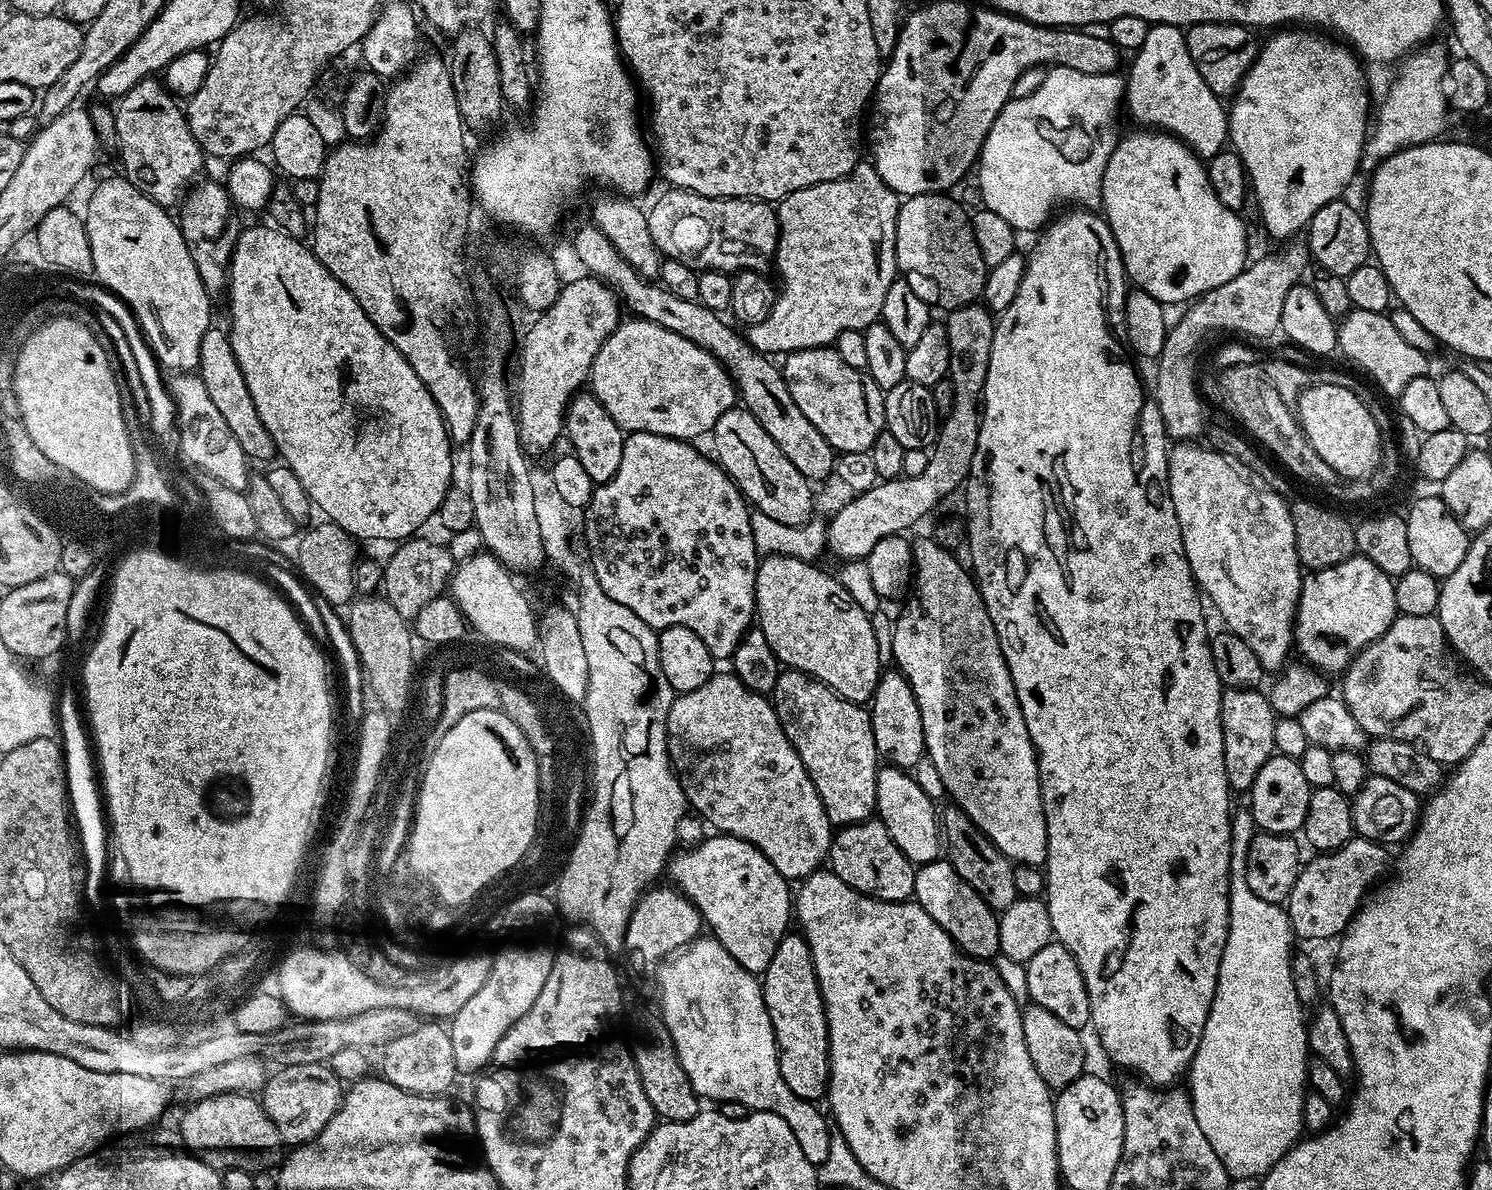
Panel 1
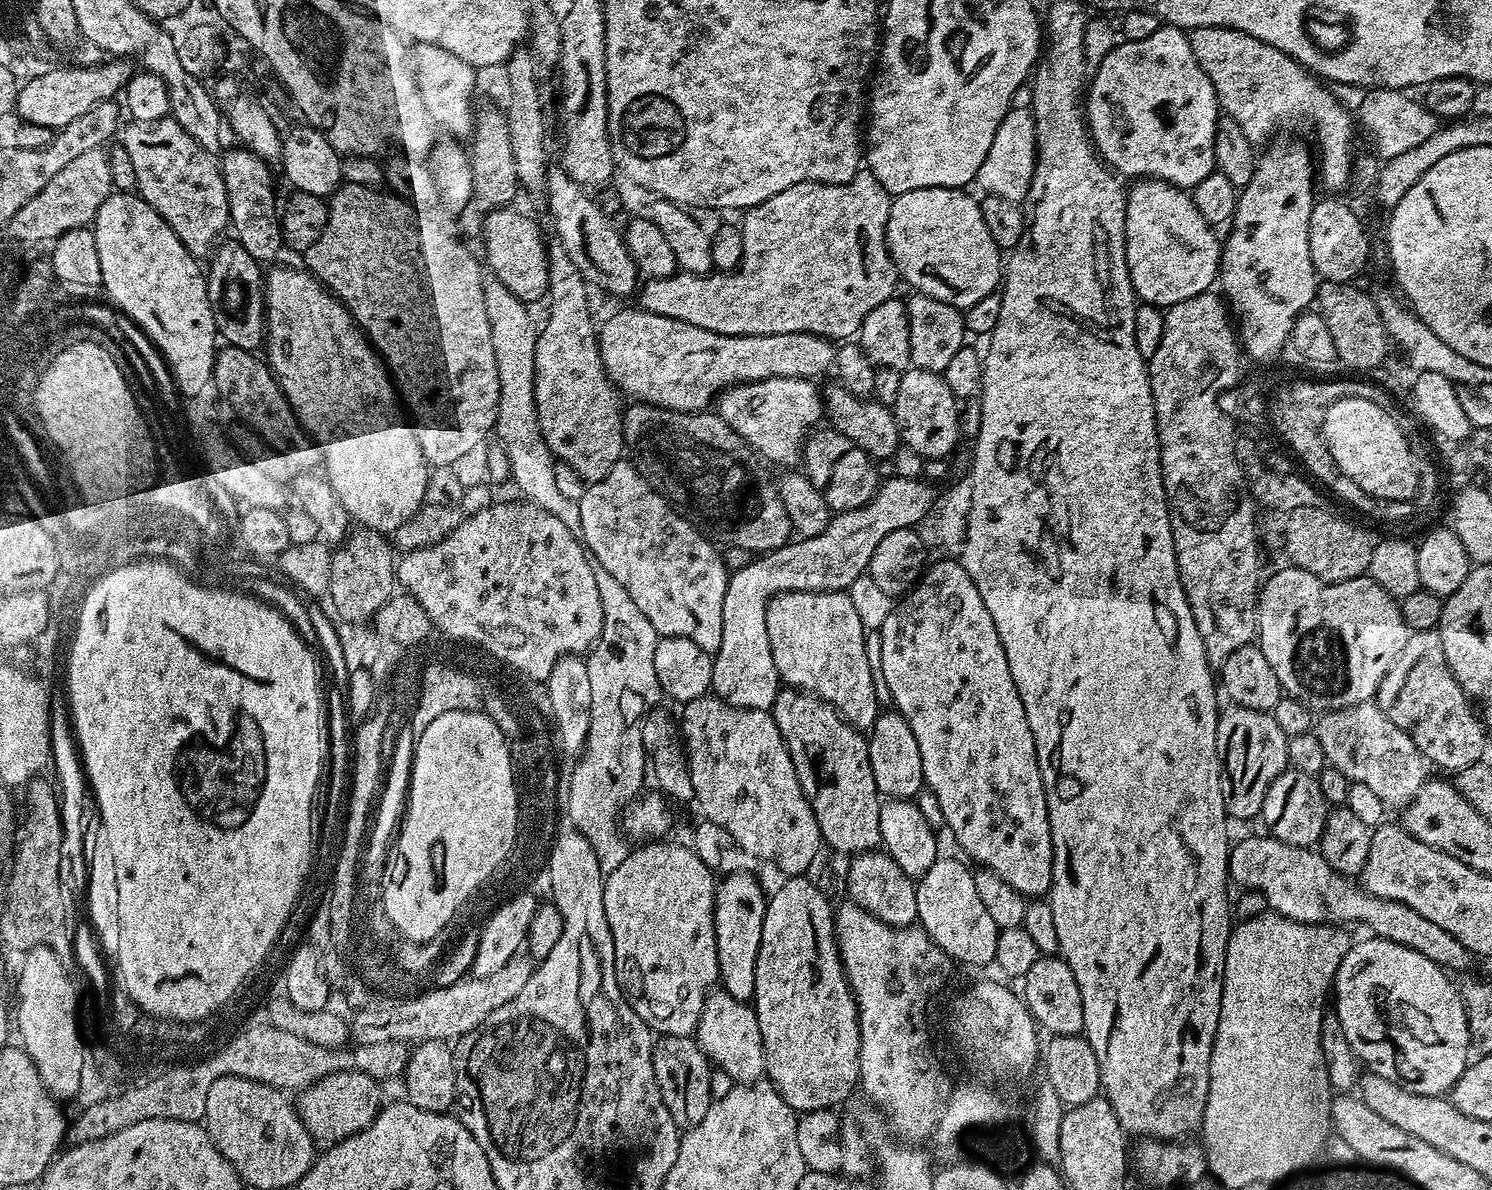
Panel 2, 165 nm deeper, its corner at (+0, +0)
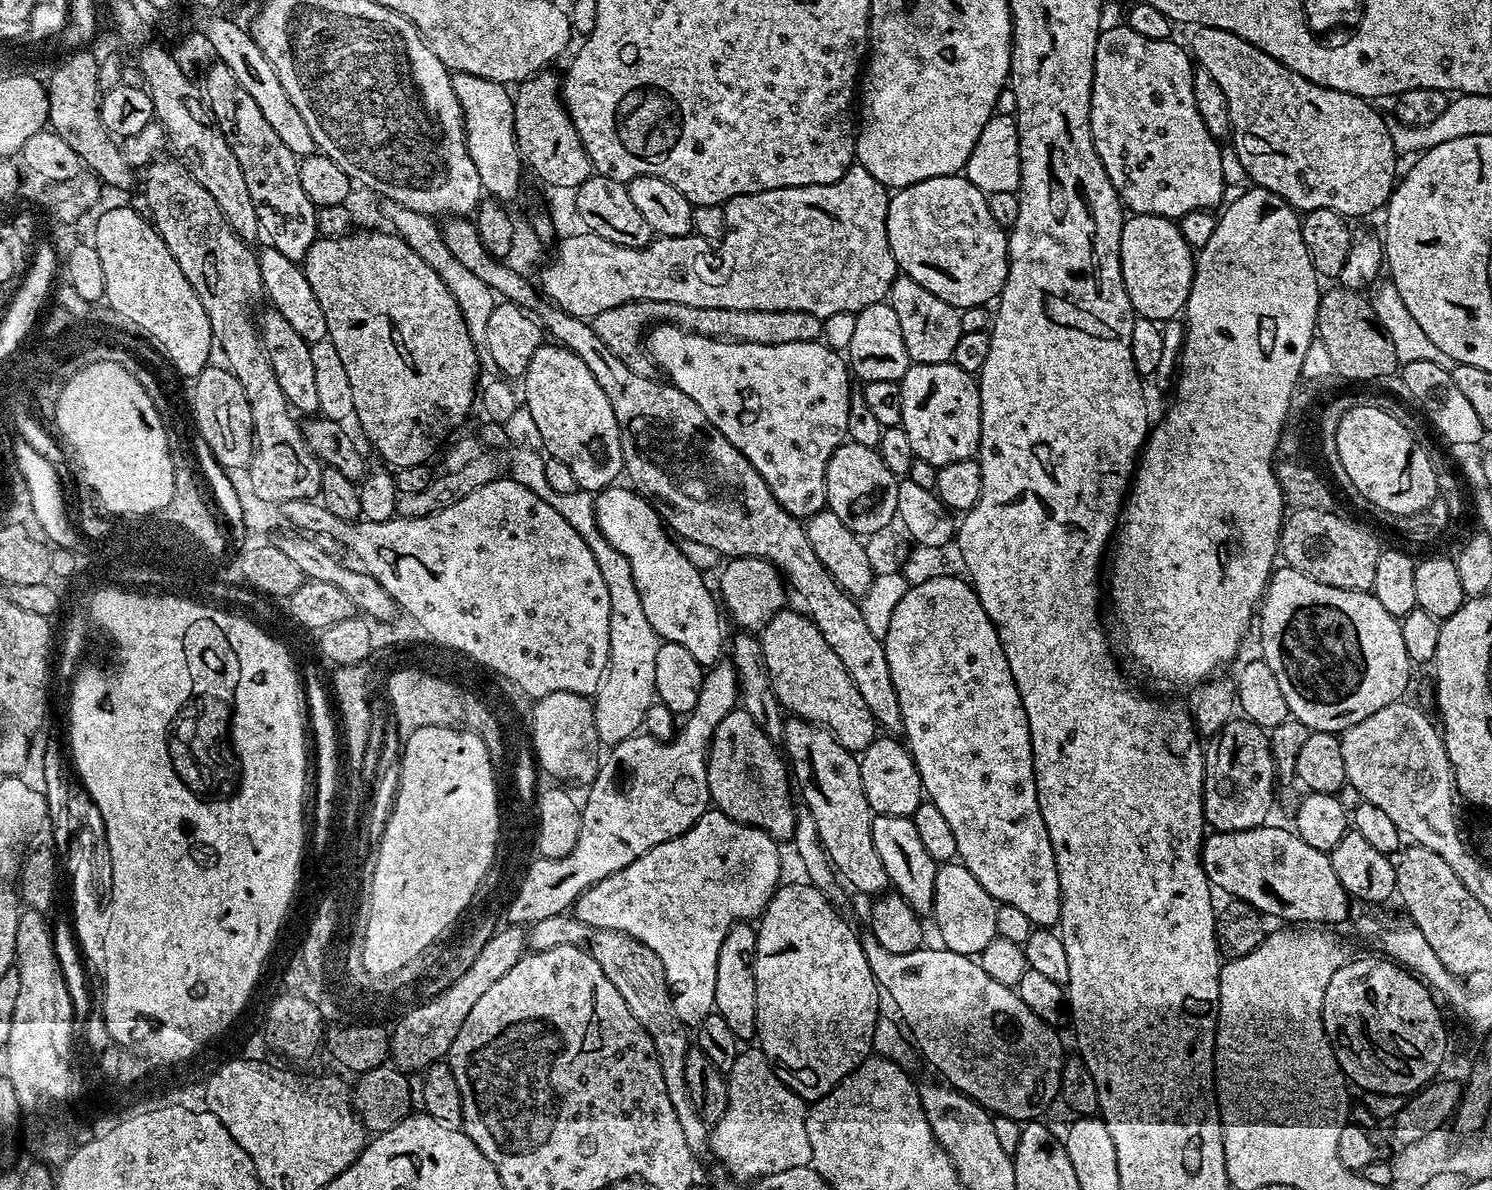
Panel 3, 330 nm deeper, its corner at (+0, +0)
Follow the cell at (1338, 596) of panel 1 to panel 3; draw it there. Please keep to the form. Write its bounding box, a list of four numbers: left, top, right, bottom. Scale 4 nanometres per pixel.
[1258,566,1414,733]

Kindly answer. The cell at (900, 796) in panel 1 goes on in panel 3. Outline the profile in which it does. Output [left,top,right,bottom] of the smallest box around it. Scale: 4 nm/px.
[872,816,938,913]

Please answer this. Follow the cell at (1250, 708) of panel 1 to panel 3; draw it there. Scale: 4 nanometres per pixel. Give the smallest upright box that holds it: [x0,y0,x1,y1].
[1204,718,1278,832]

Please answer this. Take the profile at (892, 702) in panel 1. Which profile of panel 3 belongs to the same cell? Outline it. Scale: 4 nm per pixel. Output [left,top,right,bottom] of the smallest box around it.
[859,734,926,817]

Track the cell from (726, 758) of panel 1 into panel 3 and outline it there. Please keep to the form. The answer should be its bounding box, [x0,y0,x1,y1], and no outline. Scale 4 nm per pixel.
[706,710,797,842]

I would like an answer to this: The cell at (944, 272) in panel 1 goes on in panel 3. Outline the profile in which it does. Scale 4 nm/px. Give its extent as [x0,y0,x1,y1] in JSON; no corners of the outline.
[886,174,1008,310]

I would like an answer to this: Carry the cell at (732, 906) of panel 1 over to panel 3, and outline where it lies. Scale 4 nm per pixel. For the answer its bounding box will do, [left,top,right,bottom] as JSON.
[714,922,758,1042]

